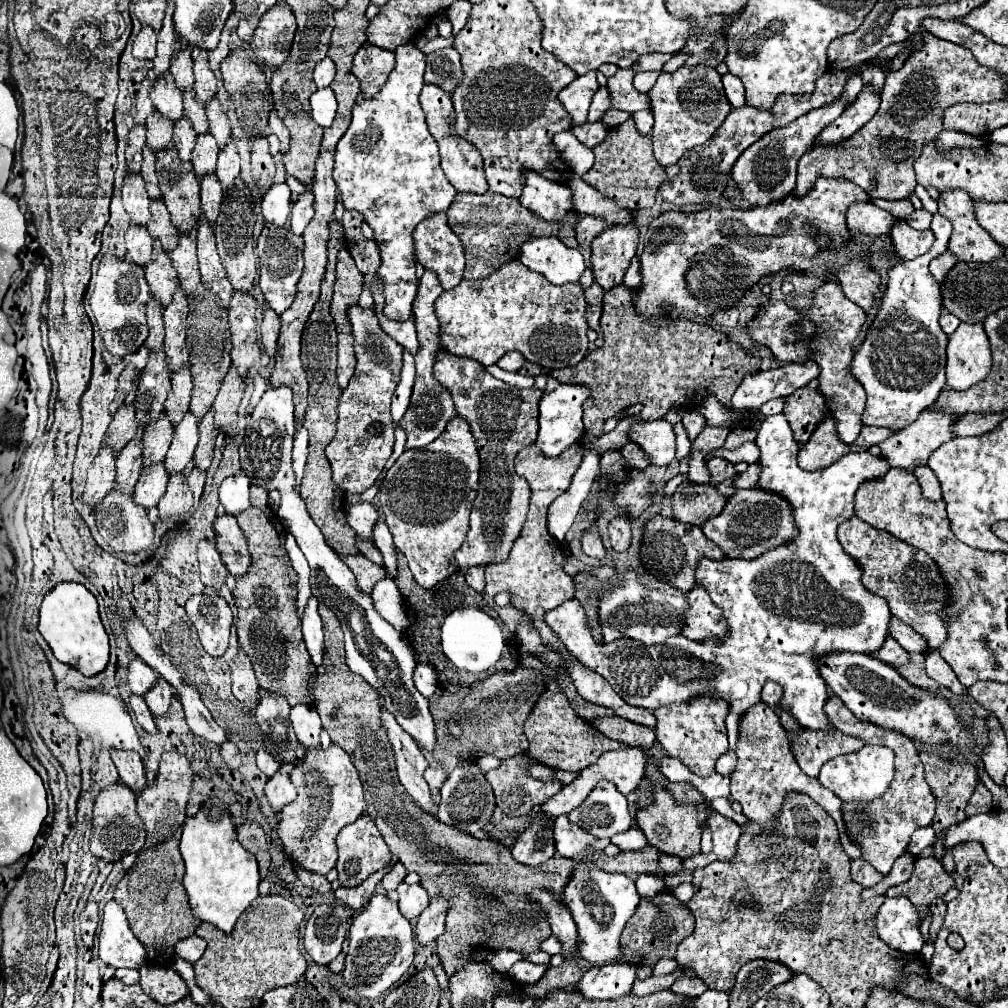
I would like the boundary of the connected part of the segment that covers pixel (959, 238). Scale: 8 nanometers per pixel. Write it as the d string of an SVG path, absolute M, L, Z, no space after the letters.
M966 191L942 193L940 199L938 199L938 213L952 221L954 229L952 229L952 239L948 243L948 249L952 251L952 255L958 257L958 261L962 261L962 263L996 261L996 259L1004 257L1004 247L1000 247L990 237L990 233L978 225L978 219L976 219L976 213L974 213L974 201L970 199L970 195Z

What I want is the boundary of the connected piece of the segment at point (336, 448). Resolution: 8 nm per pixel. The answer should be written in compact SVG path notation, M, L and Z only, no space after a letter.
M354 305L350 307L348 317L352 323L354 351L358 363L354 377L340 395L338 431L326 447L326 457L330 461L334 473L332 479L336 481L336 485L344 493L352 495L370 489L392 455L394 421L390 415L390 399L400 377L404 349L390 335L384 335L374 311L364 311Z

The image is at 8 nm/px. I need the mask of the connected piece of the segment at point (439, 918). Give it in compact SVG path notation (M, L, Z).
M434 899L430 905L420 913L418 923L416 923L416 937L420 945L428 945L438 935L444 933L444 913L448 909L448 903L444 899Z

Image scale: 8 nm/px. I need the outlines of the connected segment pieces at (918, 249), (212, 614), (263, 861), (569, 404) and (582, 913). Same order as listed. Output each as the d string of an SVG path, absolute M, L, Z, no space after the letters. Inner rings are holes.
M900 219L894 223L890 239L892 239L892 247L894 247L896 255L902 261L906 261L906 259L914 259L918 255L924 255L934 243L934 233L930 229L916 231L904 219Z
M198 593L186 601L186 613L200 627L200 643L212 657L224 655L228 649L232 609L220 595Z
M244 823L238 827L238 843L256 857L258 867L260 867L260 877L264 879L270 867L270 853L266 845L266 837L260 825L256 823Z
M564 383L540 399L540 431L538 431L536 447L546 457L558 457L568 447L582 443L584 433L586 433L584 423L582 423L582 405L590 395L592 395L592 389L588 385Z
M592 853L580 857L578 861L582 861L584 865L576 867L574 879L566 887L566 905L572 913L572 917L576 919L576 927L580 931L580 955L590 965L620 963L620 959L624 957L622 947L620 947L620 937L622 937L622 931L624 931L628 919L636 913L636 909L640 905L640 896L653 898L656 893L668 892L674 893L680 901L686 901L686 899L692 899L692 895L694 895L692 883L682 883L676 889L668 889L665 882L654 875L642 875L640 879L636 879L636 885L634 885L634 881L624 875L604 873L602 869L592 865L592 861L594 861Z

